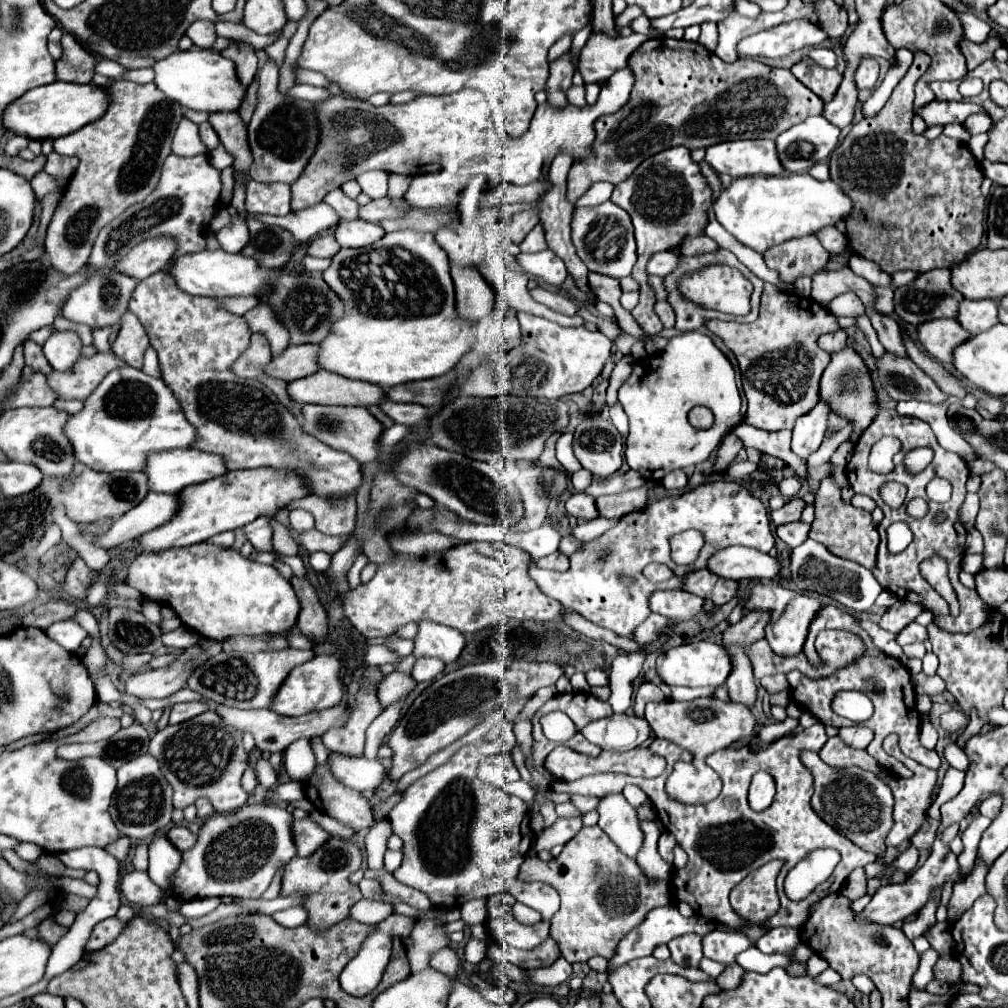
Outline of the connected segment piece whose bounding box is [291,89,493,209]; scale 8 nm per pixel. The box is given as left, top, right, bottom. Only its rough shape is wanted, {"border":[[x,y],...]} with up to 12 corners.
{"border":[[481,91],[317,105],[321,141],[293,209],[363,171],[425,175],[477,155]]}

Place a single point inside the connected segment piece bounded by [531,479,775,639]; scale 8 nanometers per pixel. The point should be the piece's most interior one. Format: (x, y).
(724, 512)

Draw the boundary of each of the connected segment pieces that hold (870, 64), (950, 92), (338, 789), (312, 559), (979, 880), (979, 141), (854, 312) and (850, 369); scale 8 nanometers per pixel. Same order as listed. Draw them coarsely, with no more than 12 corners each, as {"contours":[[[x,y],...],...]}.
{"contours":[[[863,57],[855,73],[857,89],[873,89],[877,61]],[[933,81],[935,99],[963,101],[959,81]],[[329,763],[299,783],[315,809],[353,827],[375,825],[369,801]],[[323,551],[311,553],[309,563],[317,573],[327,571],[331,555]],[[981,861],[973,875],[953,887],[949,919],[969,909],[987,893],[989,865]],[[987,133],[974,135],[967,148],[977,161],[984,159]],[[841,293],[831,301],[833,315],[857,317],[865,309],[855,293]],[[849,347],[831,357],[821,397],[855,425],[831,457],[851,459],[853,443],[877,415],[869,369]]]}

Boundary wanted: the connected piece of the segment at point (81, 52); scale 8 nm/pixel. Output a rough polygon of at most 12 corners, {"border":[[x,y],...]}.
{"border":[[71,33],[61,39],[57,79],[91,83],[95,55]]}

